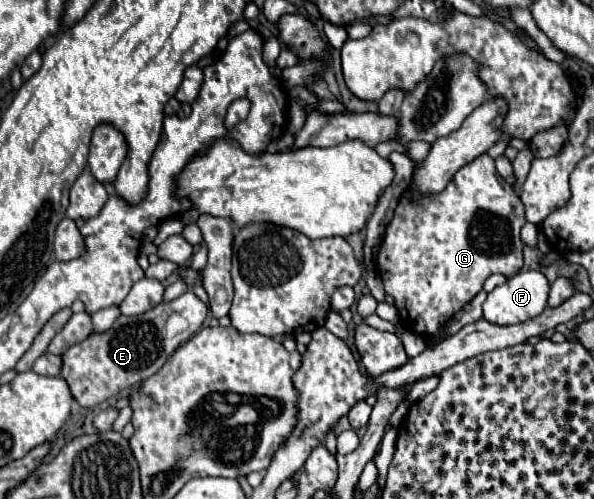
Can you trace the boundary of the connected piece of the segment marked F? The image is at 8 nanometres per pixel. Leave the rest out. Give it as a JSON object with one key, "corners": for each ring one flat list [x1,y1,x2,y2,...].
{"corners":[[520,271,514,277,510,277,504,285,488,293,488,299,484,301,484,319,496,325,516,325,526,319,532,319,540,315,540,311,544,311,548,291,550,283,542,271]]}

